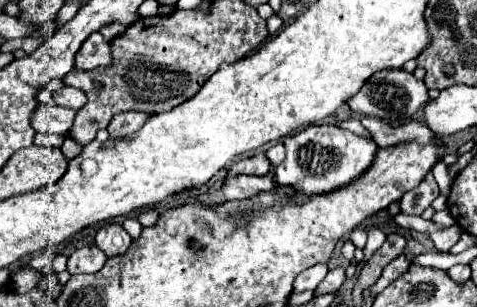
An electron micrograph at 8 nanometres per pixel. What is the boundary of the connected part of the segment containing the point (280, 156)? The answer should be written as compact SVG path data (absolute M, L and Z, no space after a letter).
M278 141L278 143L274 143L268 151L266 151L266 157L270 159L270 163L276 167L278 163L282 163L284 161L284 145L282 145L282 141Z

